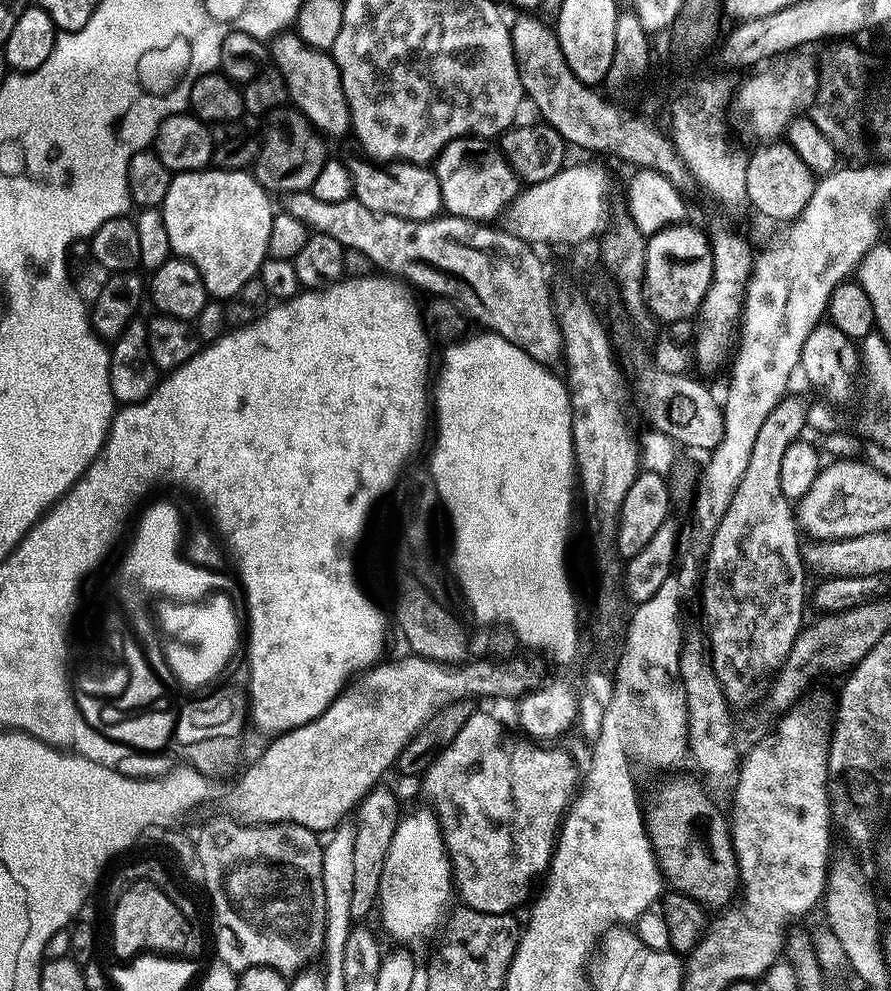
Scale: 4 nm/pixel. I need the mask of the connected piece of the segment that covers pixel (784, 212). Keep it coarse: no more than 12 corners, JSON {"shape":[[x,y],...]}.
{"shape":[[786,142],[751,149],[748,204],[793,220],[817,177]]}

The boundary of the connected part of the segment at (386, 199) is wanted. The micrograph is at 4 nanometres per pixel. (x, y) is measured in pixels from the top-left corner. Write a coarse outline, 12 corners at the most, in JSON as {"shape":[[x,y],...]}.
{"shape":[[343,157],[362,206],[407,220],[442,212],[431,167]]}

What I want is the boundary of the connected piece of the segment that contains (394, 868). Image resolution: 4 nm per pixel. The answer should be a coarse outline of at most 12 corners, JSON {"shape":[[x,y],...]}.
{"shape":[[435,817],[397,823],[378,899],[398,942],[439,925],[454,896]]}

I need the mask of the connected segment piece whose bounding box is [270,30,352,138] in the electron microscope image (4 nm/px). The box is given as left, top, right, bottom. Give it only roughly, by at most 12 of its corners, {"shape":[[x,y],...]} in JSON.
{"shape":[[295,30],[271,37],[288,100],[328,138],[352,119],[338,66]]}

